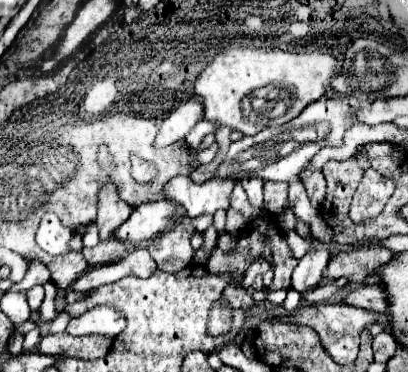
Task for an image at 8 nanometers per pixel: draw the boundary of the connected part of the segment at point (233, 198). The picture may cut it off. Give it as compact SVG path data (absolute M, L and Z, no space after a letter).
M236 183L234 191L232 191L232 195L230 195L230 207L236 209L236 211L240 211L244 217L248 217L248 221L252 221L252 219L256 217L256 213L258 213L258 209L250 207L248 197L246 197L246 191L242 189L240 183Z

